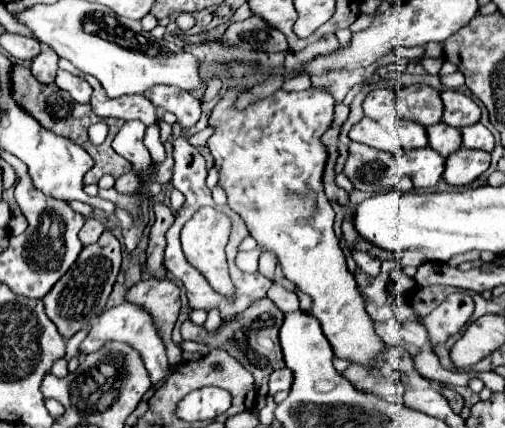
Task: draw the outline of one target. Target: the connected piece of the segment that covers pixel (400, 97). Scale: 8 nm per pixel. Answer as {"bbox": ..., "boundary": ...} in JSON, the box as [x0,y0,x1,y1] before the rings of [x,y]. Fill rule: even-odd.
{"bbox":[395,84,443,126],"boundary":[[[413,84],[397,90],[395,106],[399,116],[413,120],[421,126],[431,126],[441,122],[443,104],[439,92],[427,84]]]}

